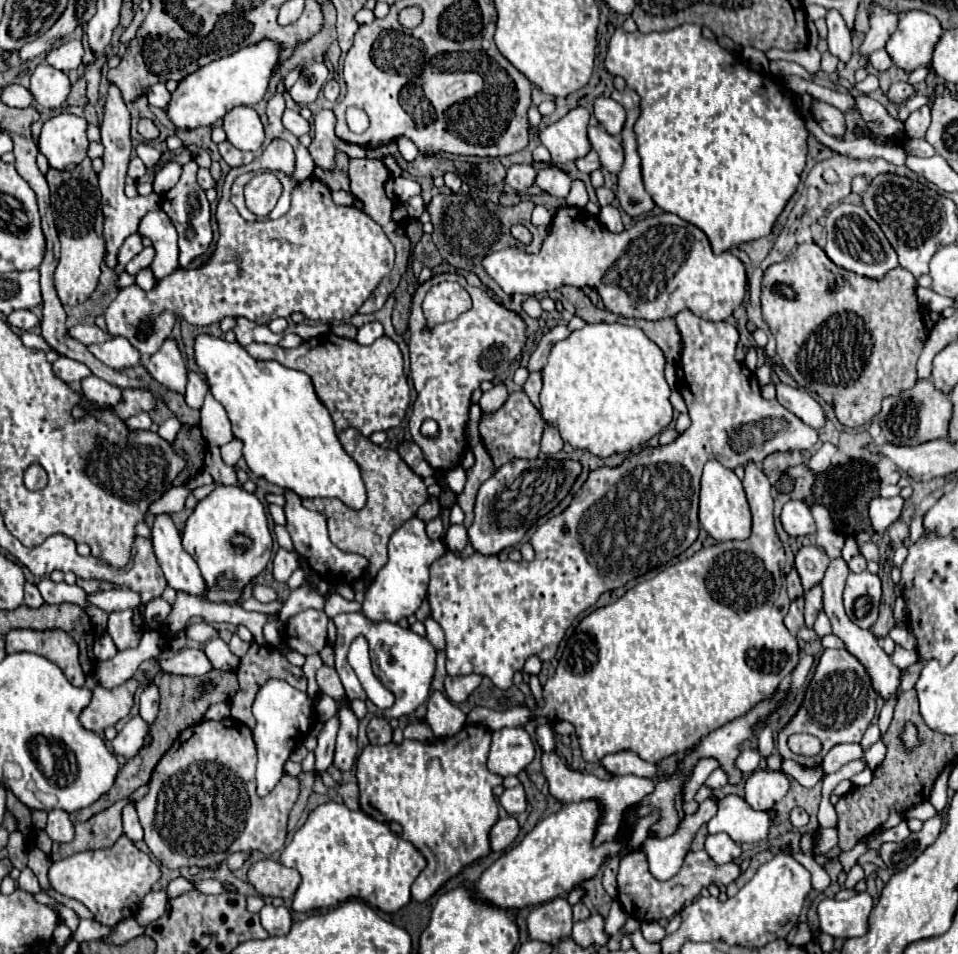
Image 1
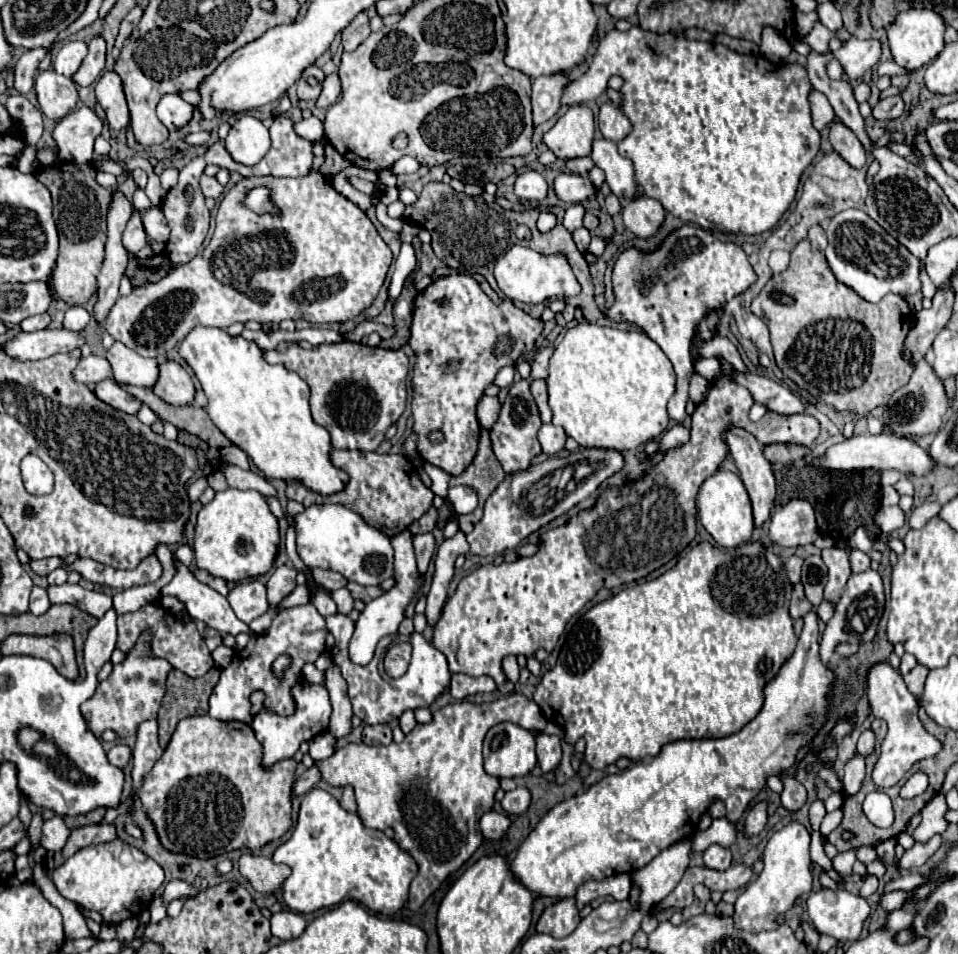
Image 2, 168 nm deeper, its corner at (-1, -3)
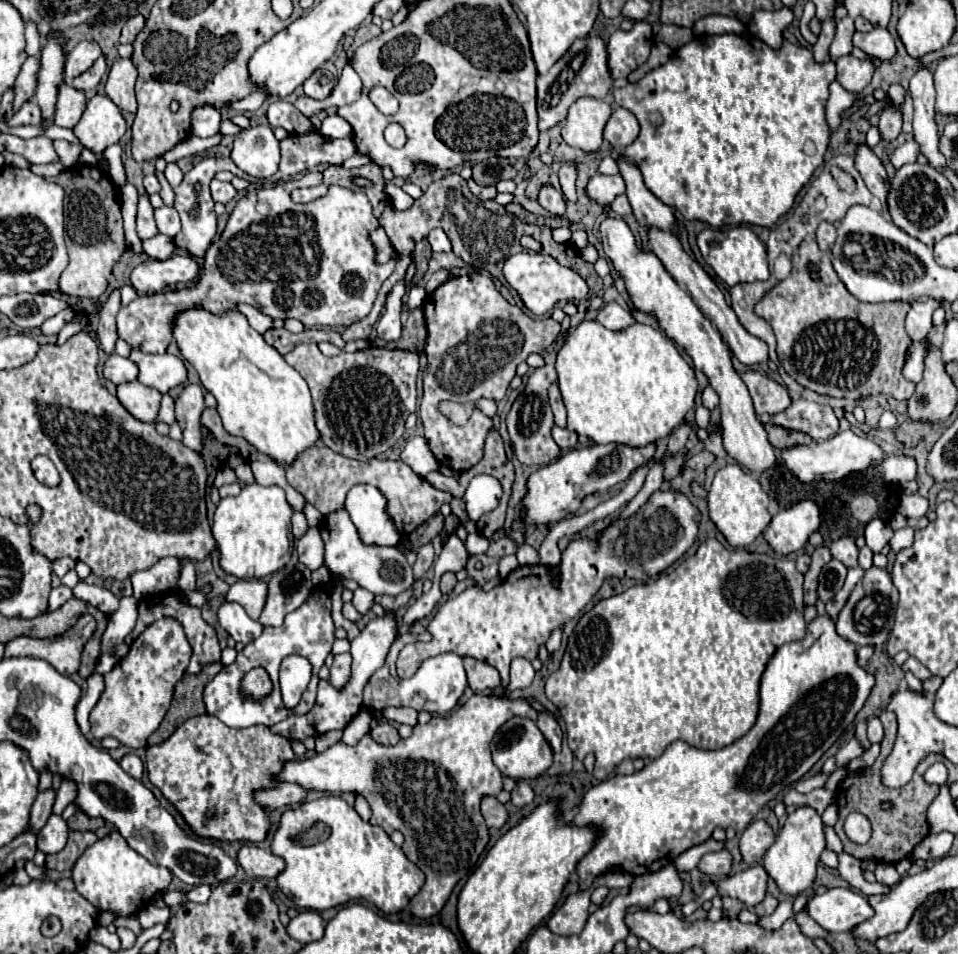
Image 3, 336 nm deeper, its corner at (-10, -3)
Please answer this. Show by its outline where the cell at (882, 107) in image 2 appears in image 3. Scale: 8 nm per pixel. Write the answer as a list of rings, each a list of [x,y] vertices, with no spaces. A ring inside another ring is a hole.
[[[894,106],[884,110],[878,122],[878,130],[880,130],[882,140],[888,140],[888,142],[896,140],[898,134],[902,132],[902,114]]]

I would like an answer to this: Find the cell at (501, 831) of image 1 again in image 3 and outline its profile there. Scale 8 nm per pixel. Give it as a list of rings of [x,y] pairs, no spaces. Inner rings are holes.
[[[484,796],[480,802],[480,810],[490,828],[502,828],[508,820],[508,812],[504,804],[500,804],[494,796]]]

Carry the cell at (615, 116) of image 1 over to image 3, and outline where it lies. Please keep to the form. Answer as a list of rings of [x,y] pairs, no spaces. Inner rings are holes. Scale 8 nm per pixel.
[[[616,108],[604,128],[604,140],[614,150],[624,150],[628,144],[632,144],[638,136],[638,122],[634,114],[626,108]]]

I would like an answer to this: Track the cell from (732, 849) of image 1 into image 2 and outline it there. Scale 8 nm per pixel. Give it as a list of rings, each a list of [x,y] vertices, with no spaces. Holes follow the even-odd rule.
[[[711,844],[705,852],[703,852],[703,860],[707,868],[713,870],[727,870],[733,862],[733,856],[729,852],[729,848],[723,848],[719,844]]]

